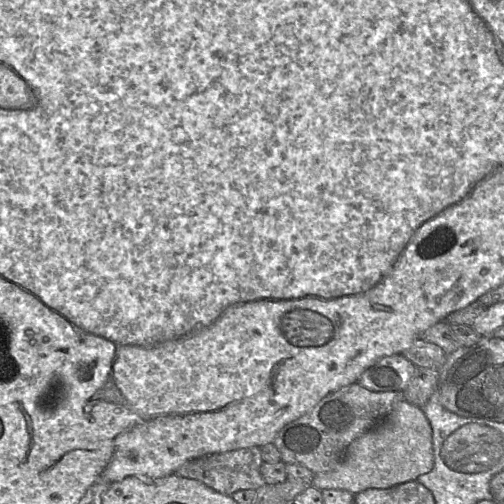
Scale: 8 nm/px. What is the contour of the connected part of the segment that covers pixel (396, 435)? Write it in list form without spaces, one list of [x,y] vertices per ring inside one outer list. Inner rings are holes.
[[[403,401],[371,430],[354,440],[331,471],[318,473],[312,485],[323,491],[346,490],[354,495],[367,489],[388,489],[416,480],[434,467],[432,428],[422,409]]]

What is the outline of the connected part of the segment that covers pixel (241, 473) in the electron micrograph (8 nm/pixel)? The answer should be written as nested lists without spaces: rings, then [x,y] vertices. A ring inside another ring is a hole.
[[[247,447],[189,460],[181,465],[174,474],[199,480],[213,490],[231,496],[236,491],[257,490],[266,484],[260,472],[262,464],[261,449],[259,447]]]

